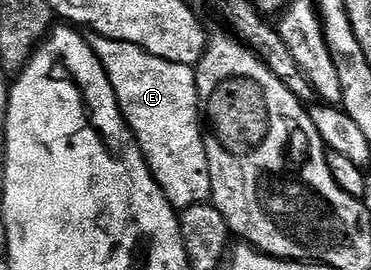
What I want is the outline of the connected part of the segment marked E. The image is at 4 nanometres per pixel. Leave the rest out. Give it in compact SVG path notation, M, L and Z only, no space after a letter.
M96 36L91 39L90 45L114 88L120 113L140 145L148 169L156 175L156 183L168 195L173 207L207 203L212 189L195 69L167 62L146 53L141 46L113 38Z

